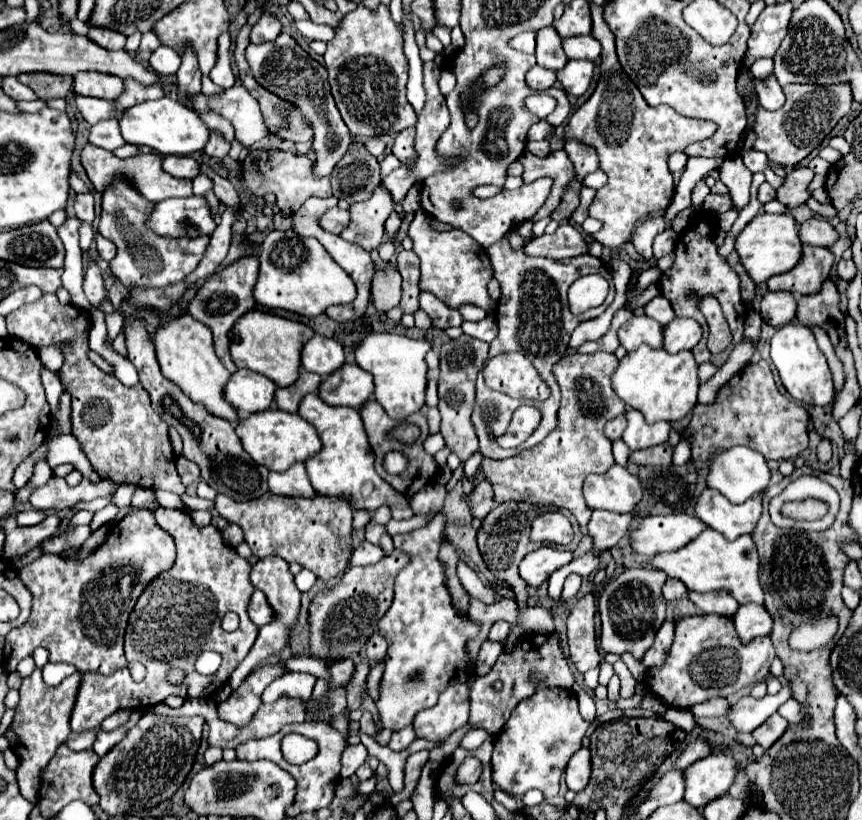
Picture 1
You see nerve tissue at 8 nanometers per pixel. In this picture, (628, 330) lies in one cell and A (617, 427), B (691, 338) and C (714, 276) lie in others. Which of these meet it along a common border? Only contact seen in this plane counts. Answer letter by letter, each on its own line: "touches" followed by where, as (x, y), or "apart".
A: apart
B: touches (662, 336)
C: apart

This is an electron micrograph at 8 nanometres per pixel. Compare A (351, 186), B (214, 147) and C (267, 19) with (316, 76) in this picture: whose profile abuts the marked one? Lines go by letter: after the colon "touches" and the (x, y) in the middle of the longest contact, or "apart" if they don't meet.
A: touches (341, 158)
B: apart
C: touches (266, 41)

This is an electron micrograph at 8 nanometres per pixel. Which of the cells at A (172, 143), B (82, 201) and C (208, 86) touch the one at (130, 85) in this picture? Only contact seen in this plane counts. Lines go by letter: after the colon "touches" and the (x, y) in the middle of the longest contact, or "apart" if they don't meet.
A: touches (142, 101)
B: apart
C: apart

